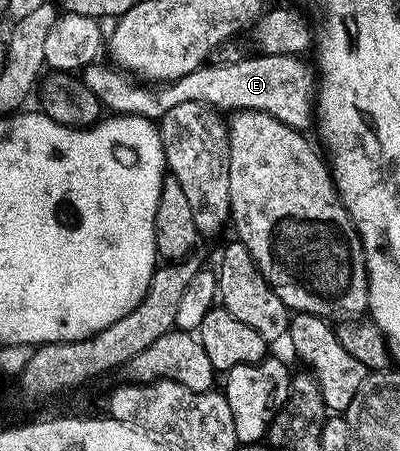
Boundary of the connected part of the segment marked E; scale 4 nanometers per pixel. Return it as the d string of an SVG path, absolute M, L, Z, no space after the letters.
M262 54L257 58L241 58L238 62L222 60L218 66L203 65L174 82L150 84L112 64L86 66L83 77L87 88L95 92L102 107L114 115L126 114L150 120L160 120L171 108L188 102L198 102L218 112L258 110L275 116L283 124L305 132L315 118L315 99L319 85L314 67L296 54Z

